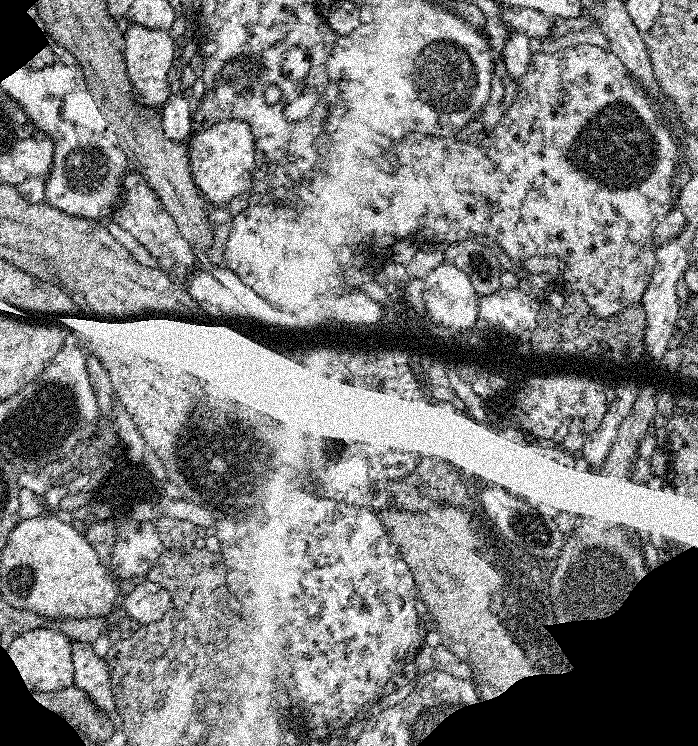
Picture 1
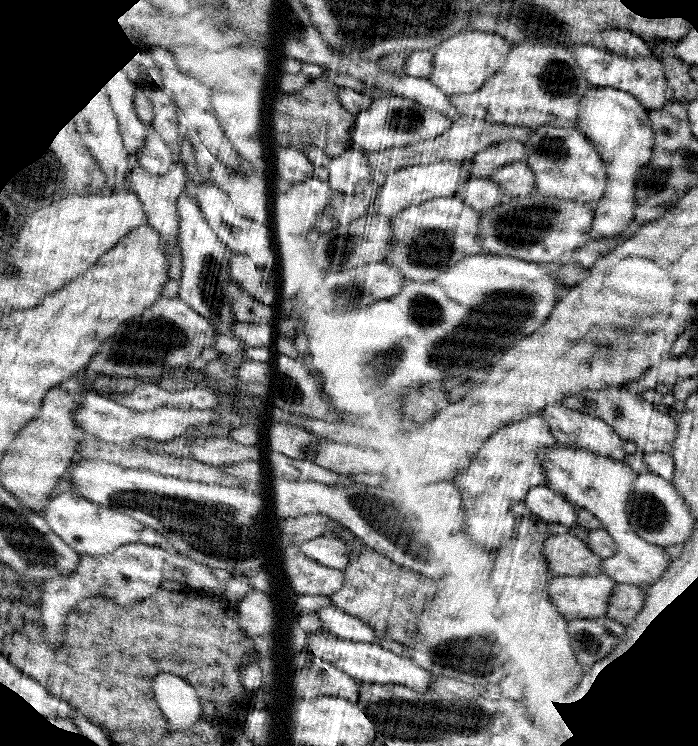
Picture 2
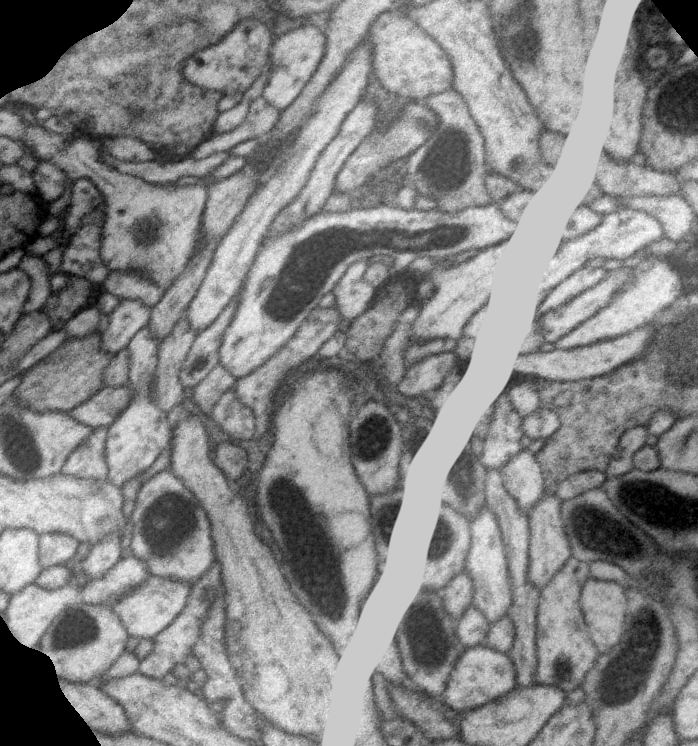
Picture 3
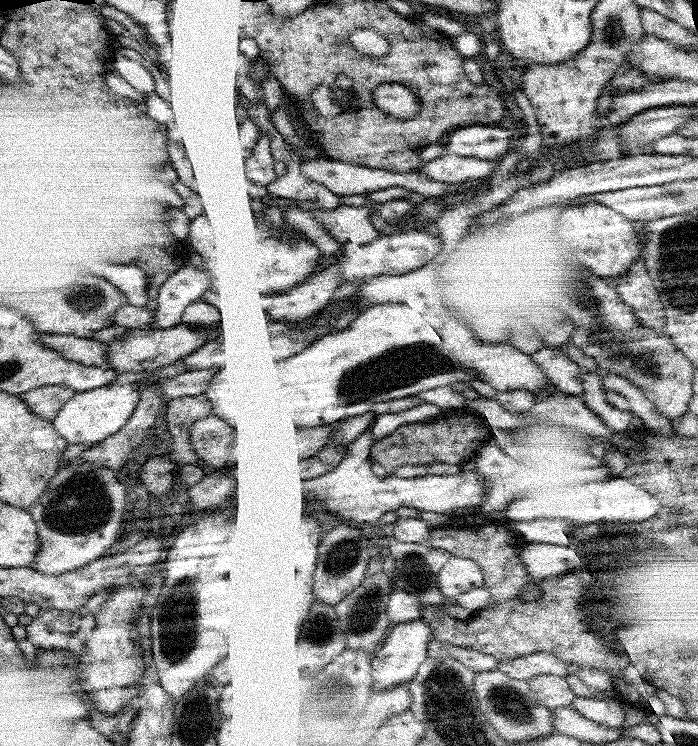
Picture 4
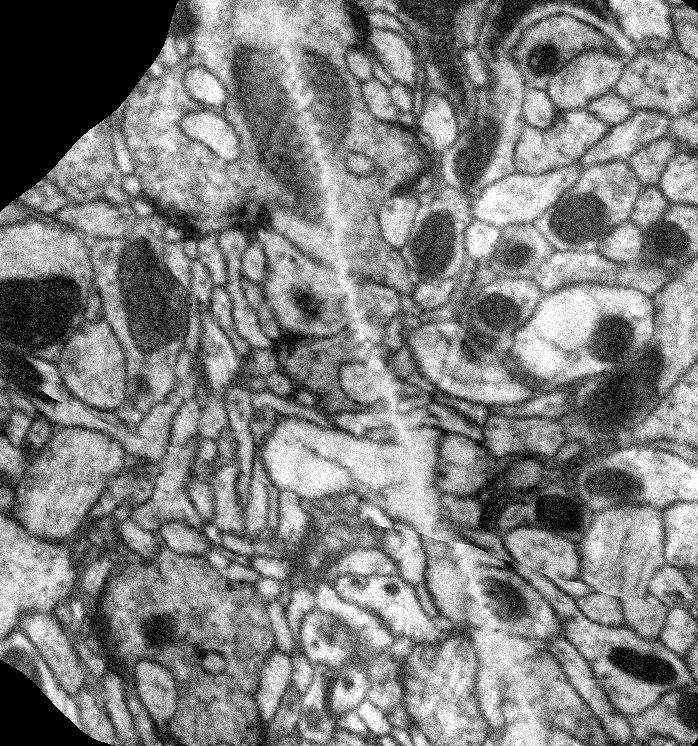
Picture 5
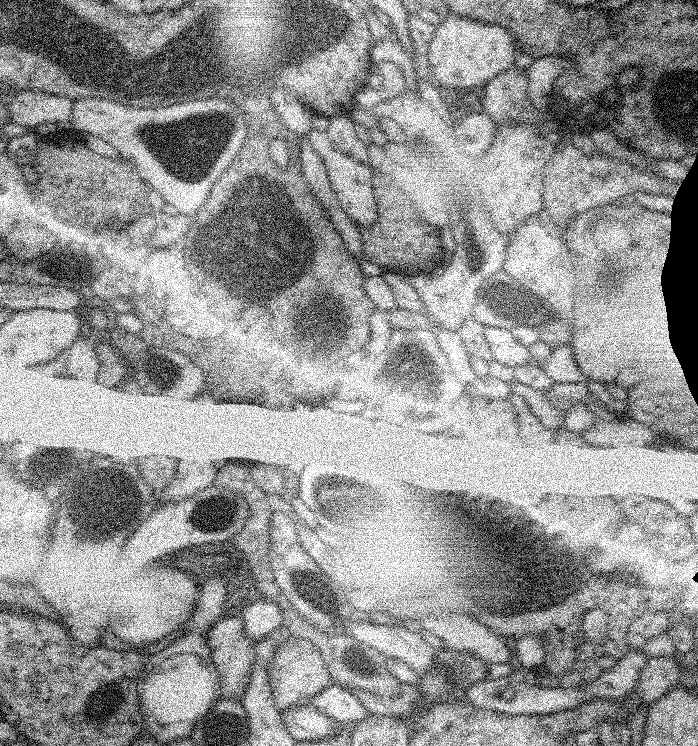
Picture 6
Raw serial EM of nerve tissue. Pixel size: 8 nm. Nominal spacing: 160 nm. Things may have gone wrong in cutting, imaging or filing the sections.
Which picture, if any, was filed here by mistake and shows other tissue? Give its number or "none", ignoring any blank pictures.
1

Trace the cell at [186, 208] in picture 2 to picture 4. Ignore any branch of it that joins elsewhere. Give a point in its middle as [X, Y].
[391, 351]

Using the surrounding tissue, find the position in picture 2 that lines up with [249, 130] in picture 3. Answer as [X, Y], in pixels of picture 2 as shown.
[177, 548]

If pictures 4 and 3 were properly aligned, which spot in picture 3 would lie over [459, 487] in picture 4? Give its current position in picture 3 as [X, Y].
[431, 332]

